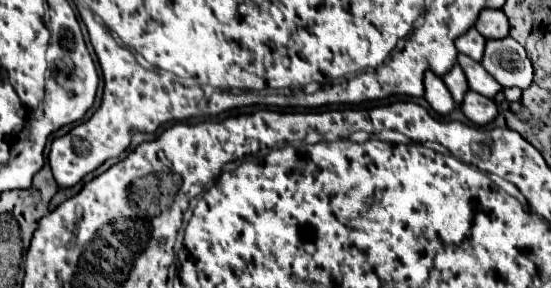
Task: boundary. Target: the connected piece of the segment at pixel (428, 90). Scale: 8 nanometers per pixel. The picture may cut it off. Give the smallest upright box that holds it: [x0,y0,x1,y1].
[425,72,455,116]

